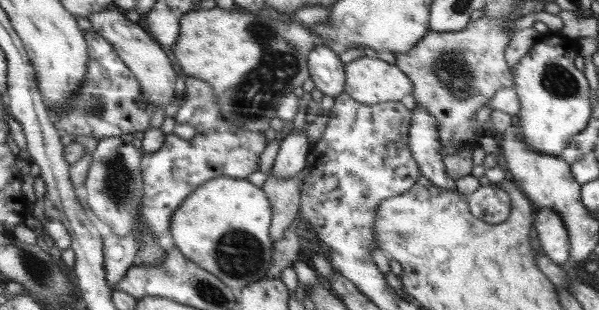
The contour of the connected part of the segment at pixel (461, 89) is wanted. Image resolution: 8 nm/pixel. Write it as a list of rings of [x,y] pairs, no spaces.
[[[483,16],[470,21],[462,31],[429,31],[412,50],[394,53],[396,65],[413,82],[413,103],[429,111],[437,121],[442,146],[460,148],[460,145],[474,139],[478,135],[478,125],[474,121],[476,111],[488,105],[498,89],[513,87],[513,73],[504,61],[504,47],[511,39],[507,25],[516,19],[516,16]]]

